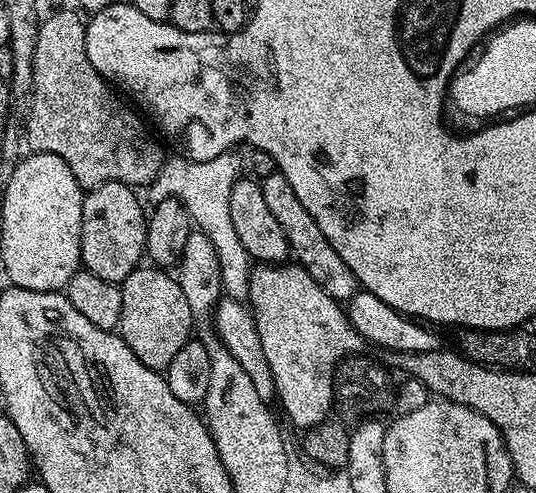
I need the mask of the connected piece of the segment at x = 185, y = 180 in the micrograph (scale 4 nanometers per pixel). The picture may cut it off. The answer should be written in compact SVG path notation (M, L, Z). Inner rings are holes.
M238 151L222 152L217 158L208 160L187 160L175 154L164 159L163 169L159 172L157 187L163 196L177 198L189 210L191 223L200 232L204 232L213 242L213 250L217 250L217 262L221 262L221 282L224 291L246 291L251 285L253 261L245 250L244 243L237 236L237 229L233 226L233 210L231 209L231 195L235 181L240 179L245 164L238 156Z

